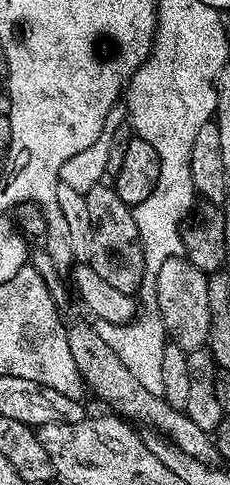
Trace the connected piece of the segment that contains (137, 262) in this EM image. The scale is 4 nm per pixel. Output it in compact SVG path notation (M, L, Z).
M106 182L92 186L84 193L88 202L88 214L92 214L92 254L88 263L100 278L106 279L116 290L134 296L147 275L144 250L140 246L140 230L136 230L131 205L124 203L120 194Z

